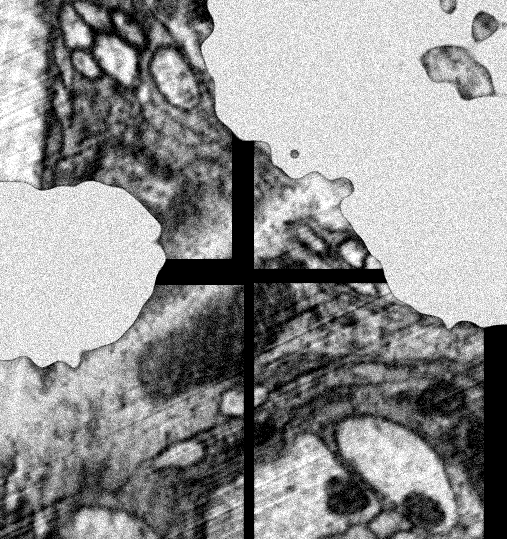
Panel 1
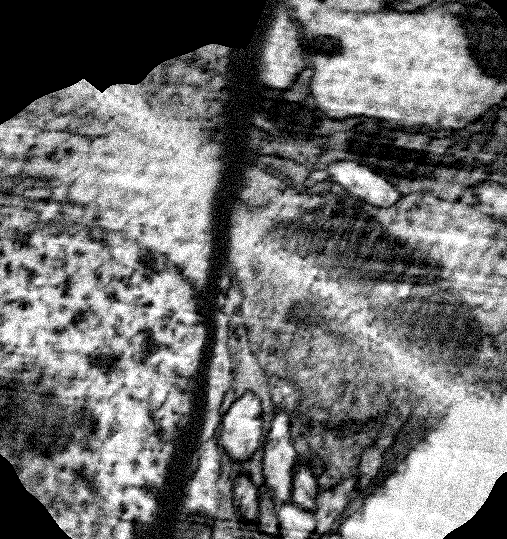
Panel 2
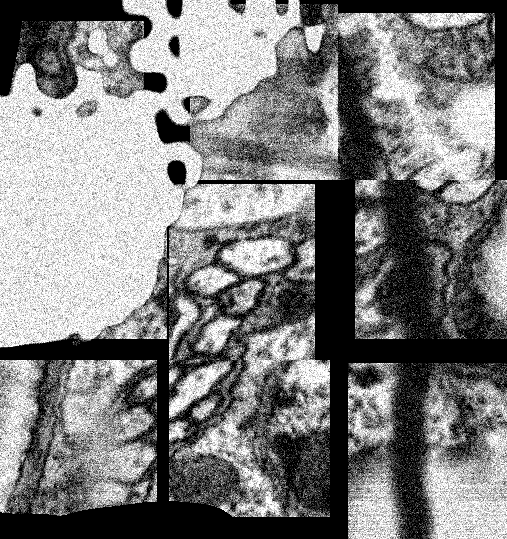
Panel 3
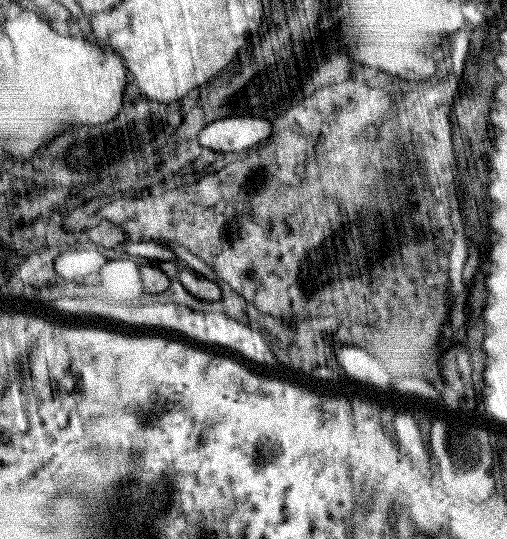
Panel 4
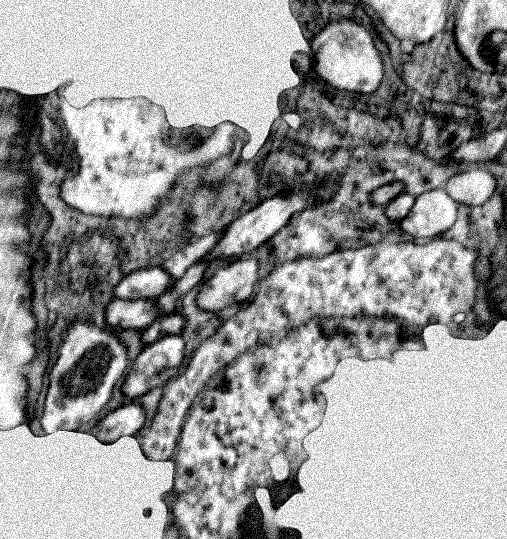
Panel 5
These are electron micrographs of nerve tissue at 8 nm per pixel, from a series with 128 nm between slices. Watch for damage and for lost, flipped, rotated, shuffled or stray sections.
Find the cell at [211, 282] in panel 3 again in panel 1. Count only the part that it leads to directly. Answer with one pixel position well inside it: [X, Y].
[79, 34]

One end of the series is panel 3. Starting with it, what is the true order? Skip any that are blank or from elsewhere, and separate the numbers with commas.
3, 5, 4, 2, 1

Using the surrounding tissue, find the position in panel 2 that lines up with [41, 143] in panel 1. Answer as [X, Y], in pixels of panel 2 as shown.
[401, 475]

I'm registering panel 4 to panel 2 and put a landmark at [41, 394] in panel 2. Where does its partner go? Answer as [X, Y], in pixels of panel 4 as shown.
[121, 497]

